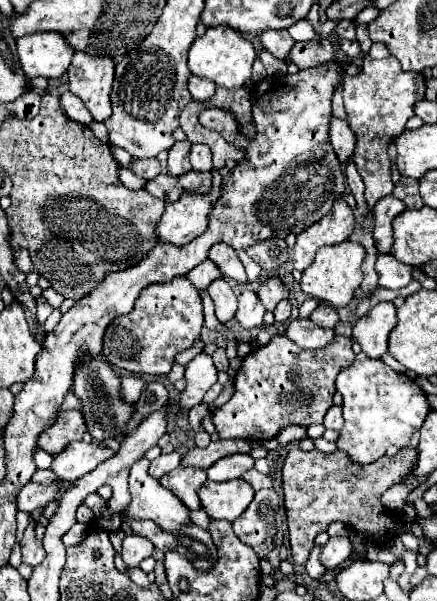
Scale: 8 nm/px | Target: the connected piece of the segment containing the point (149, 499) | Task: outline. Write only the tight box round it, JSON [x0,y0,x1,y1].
[122,459,192,533]

